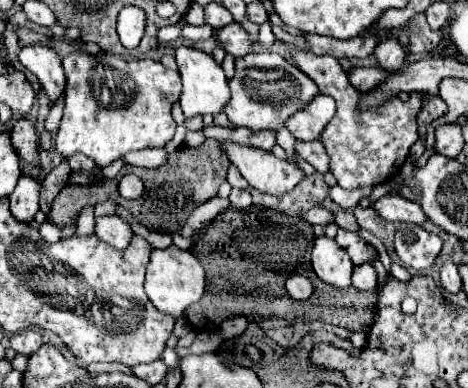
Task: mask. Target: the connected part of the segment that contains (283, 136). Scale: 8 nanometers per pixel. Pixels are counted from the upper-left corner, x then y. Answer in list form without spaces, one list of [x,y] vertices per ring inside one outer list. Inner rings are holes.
[[[283,128],[283,130],[275,130],[275,138],[277,138],[277,144],[281,144],[281,148],[285,148],[287,152],[287,160],[293,162],[293,146],[295,146],[295,138]]]

